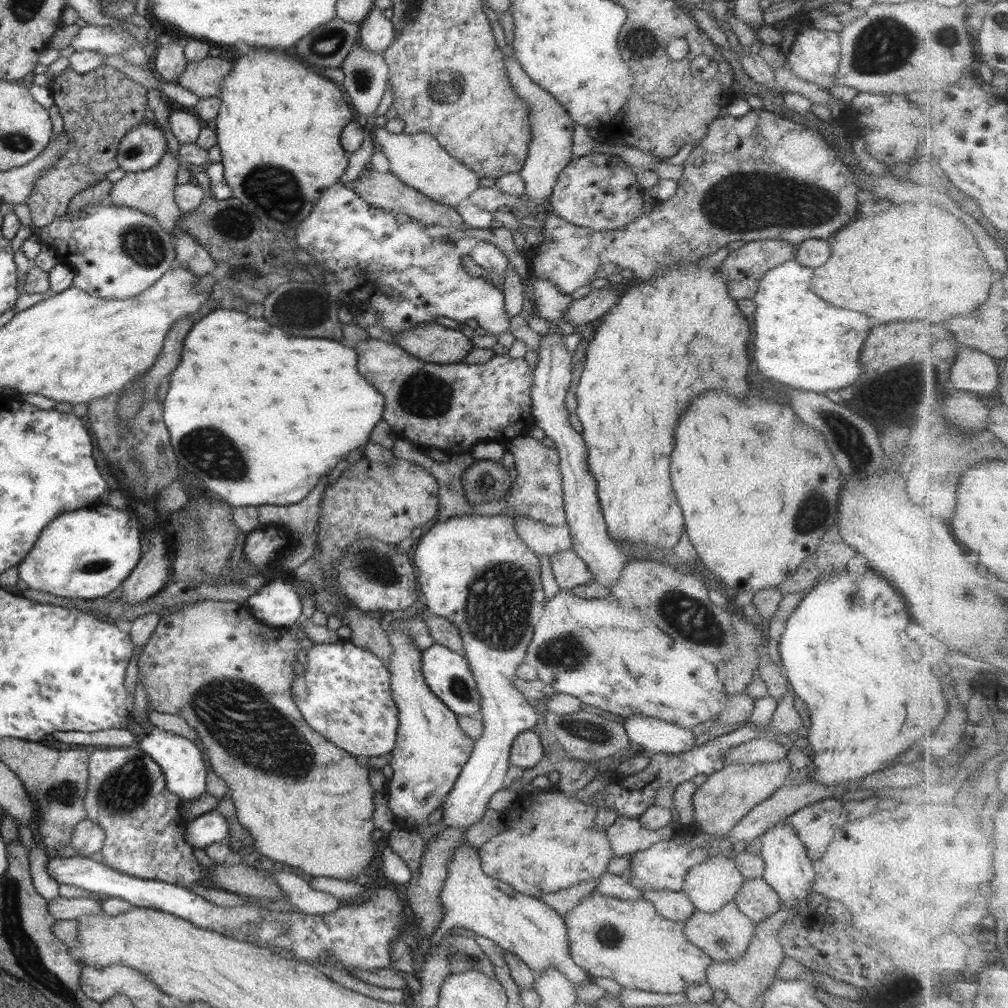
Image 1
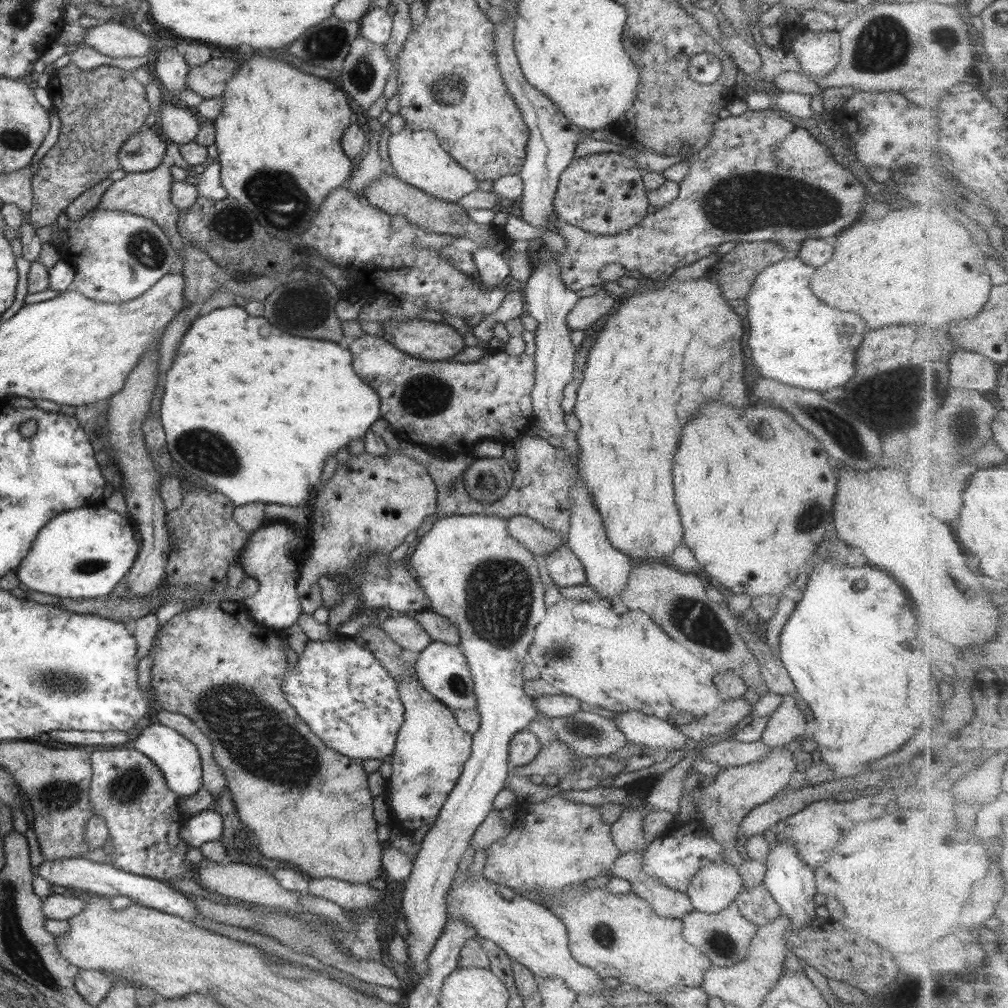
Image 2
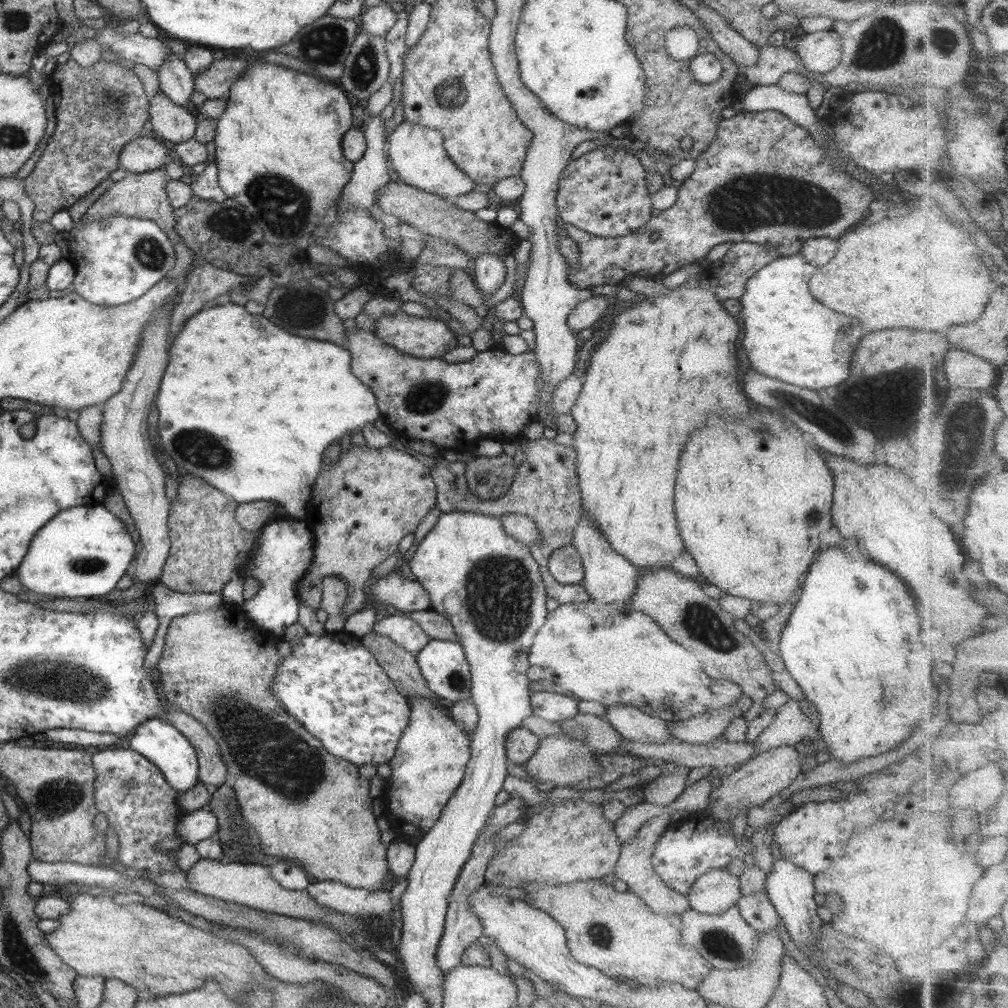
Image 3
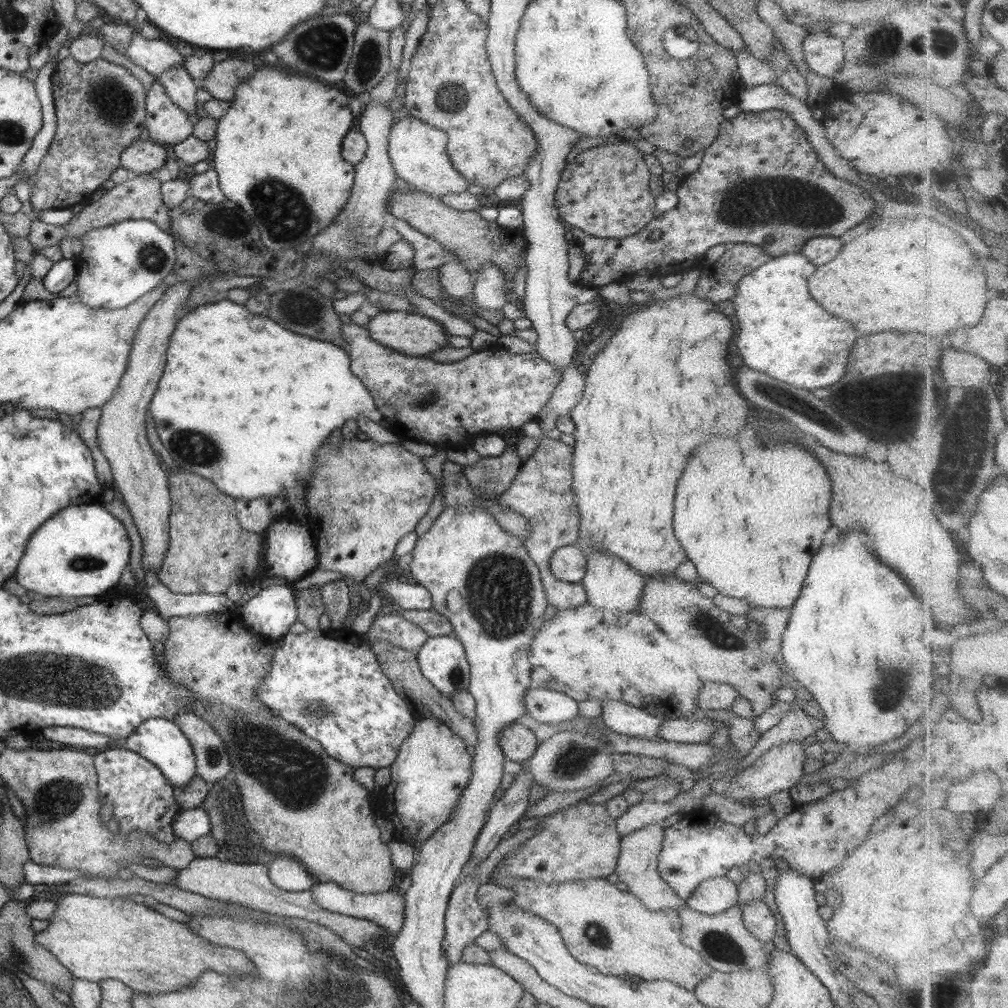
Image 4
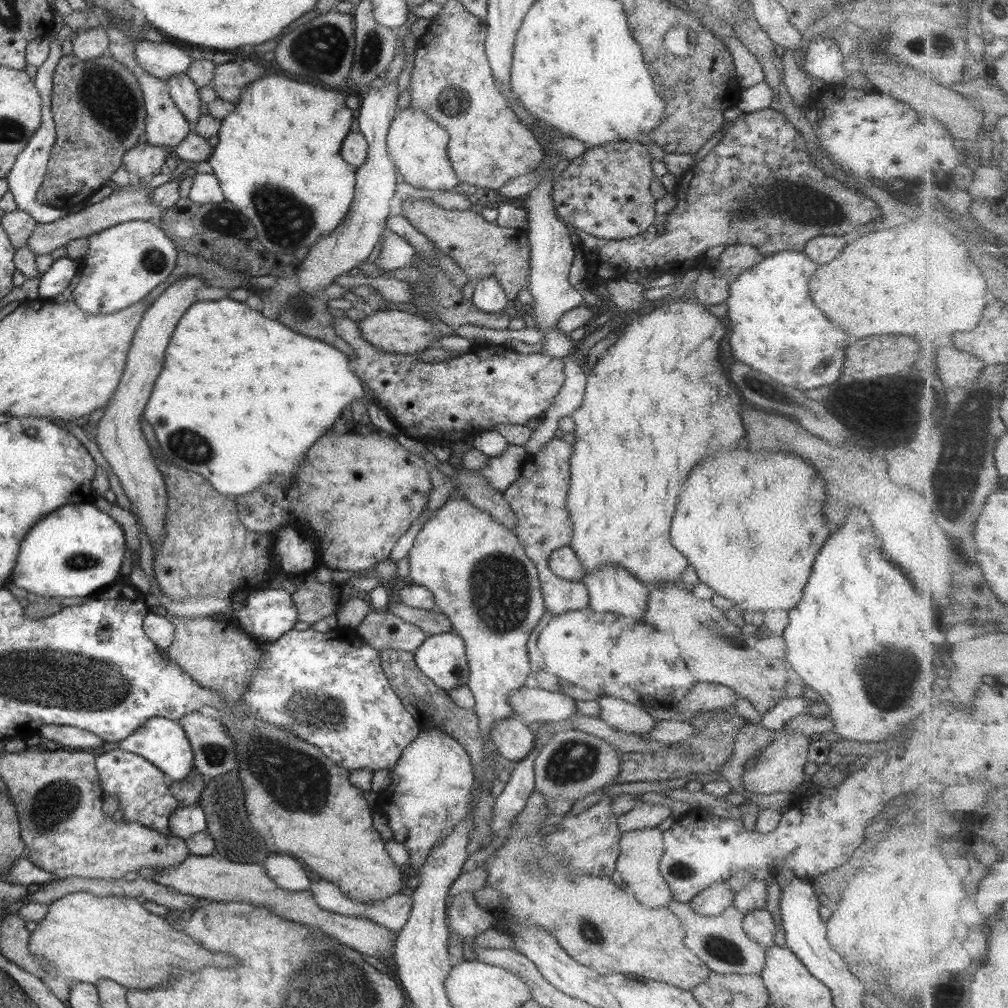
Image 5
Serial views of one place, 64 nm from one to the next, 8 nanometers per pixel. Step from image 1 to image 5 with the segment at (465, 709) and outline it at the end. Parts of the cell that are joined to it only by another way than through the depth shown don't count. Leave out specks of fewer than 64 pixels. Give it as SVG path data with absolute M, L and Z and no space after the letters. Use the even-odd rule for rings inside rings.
M451 631L428 635L414 650L414 663L446 692L467 684L469 669L464 648L463 639Z

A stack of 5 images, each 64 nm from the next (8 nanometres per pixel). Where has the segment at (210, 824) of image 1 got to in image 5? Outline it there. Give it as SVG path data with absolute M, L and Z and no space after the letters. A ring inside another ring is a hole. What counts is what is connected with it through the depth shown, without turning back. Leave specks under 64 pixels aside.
M197 804L177 807L169 815L168 831L176 838L187 840L206 828L206 818L202 808Z

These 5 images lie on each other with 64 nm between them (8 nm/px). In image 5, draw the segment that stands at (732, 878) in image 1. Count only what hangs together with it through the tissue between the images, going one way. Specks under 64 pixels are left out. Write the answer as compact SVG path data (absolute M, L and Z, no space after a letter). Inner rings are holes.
M719 881L698 892L687 904L695 914L717 916L728 906L732 906L733 897L727 882Z

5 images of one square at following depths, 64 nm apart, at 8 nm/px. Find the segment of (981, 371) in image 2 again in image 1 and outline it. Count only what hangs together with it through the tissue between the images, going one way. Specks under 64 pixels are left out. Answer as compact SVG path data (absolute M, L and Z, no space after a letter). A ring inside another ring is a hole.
M961 349L956 356L948 380L958 391L971 391L991 400L991 392L999 391L1002 363L989 353L977 349Z

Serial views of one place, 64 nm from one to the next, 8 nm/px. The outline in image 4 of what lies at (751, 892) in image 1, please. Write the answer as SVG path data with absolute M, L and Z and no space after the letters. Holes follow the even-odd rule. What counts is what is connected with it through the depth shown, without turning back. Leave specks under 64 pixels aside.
M762 898L742 904L742 923L745 930L760 943L770 942L775 937L775 918Z

